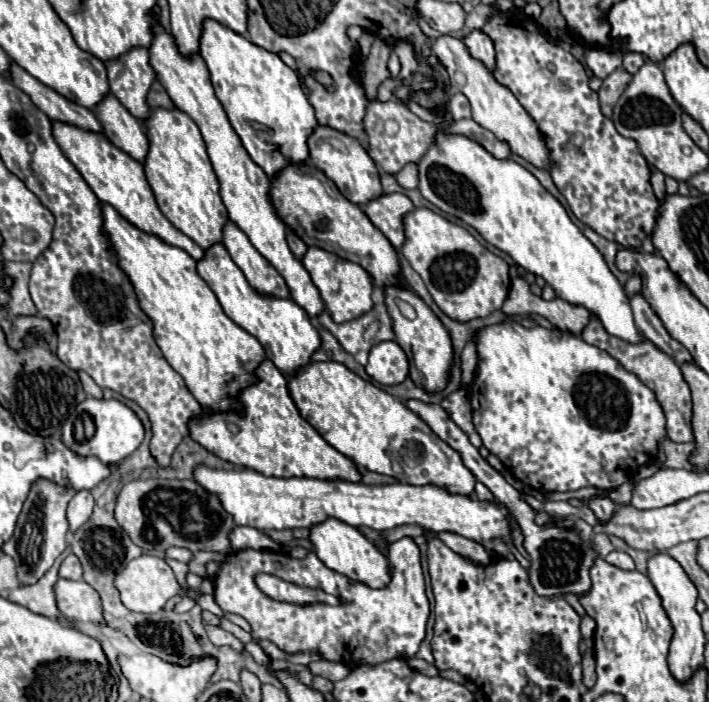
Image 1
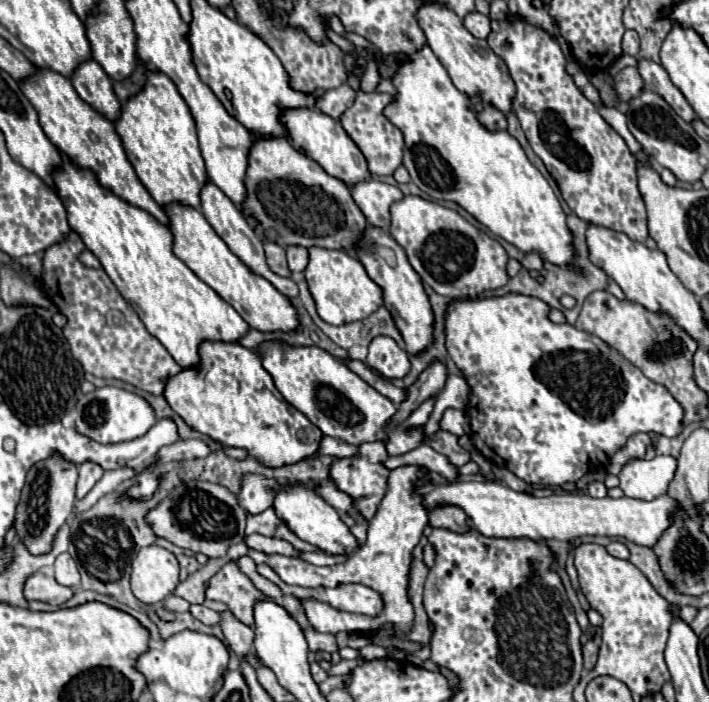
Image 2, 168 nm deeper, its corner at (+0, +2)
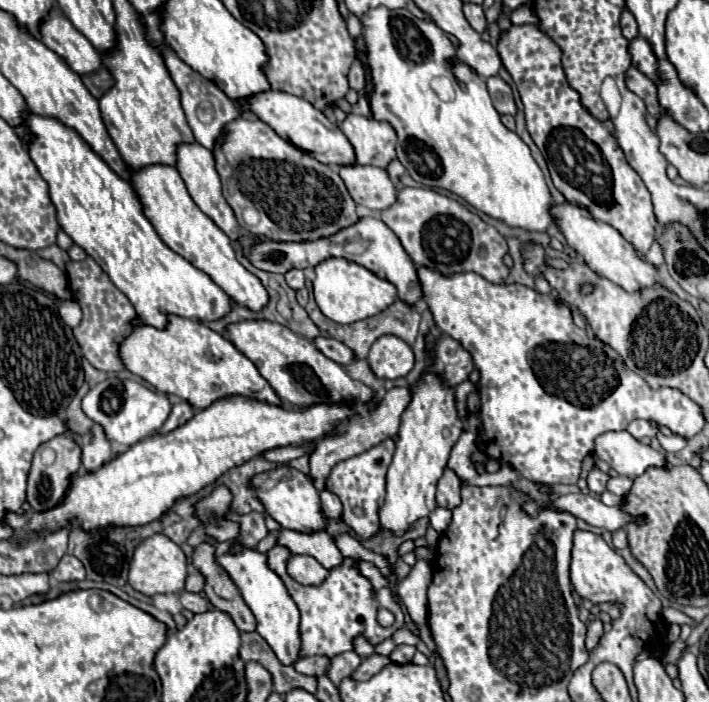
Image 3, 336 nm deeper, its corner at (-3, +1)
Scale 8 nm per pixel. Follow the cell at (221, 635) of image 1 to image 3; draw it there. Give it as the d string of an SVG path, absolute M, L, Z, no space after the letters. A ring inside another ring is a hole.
M182 591L180 593L180 603L184 609L192 611L192 613L200 613L200 611L208 611L208 601L202 599L198 593L190 593L190 591Z

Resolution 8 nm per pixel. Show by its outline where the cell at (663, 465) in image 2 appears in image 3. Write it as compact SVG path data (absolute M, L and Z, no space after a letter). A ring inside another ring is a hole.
M606 431L602 435L596 437L594 441L594 455L602 461L606 461L616 473L620 475L626 475L630 479L642 475L650 465L656 465L656 467L664 467L664 455L654 451L652 447L648 445L642 445L640 441L636 441L628 431Z

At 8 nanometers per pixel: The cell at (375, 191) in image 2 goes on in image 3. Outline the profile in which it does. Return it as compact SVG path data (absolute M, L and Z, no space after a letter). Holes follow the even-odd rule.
M340 165L338 175L348 187L350 197L358 205L366 205L372 211L384 211L396 201L396 189L388 173L372 165Z

